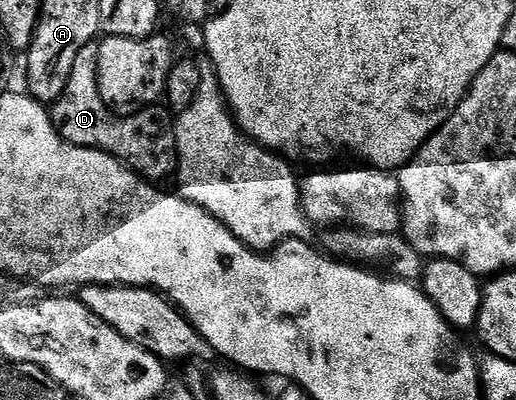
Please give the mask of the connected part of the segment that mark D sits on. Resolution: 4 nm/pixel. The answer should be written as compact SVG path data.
M96 41L87 44L75 56L75 64L71 68L71 76L67 80L67 88L63 88L63 96L59 96L57 102L52 103L51 117L53 126L59 132L63 141L70 142L72 146L82 146L92 150L102 150L112 158L124 162L134 174L140 174L146 182L161 184L165 177L172 175L177 168L177 131L175 129L175 118L172 113L157 114L153 122L148 118L148 113L138 112L136 114L120 115L114 114L109 109L103 96L99 92L99 45Z

